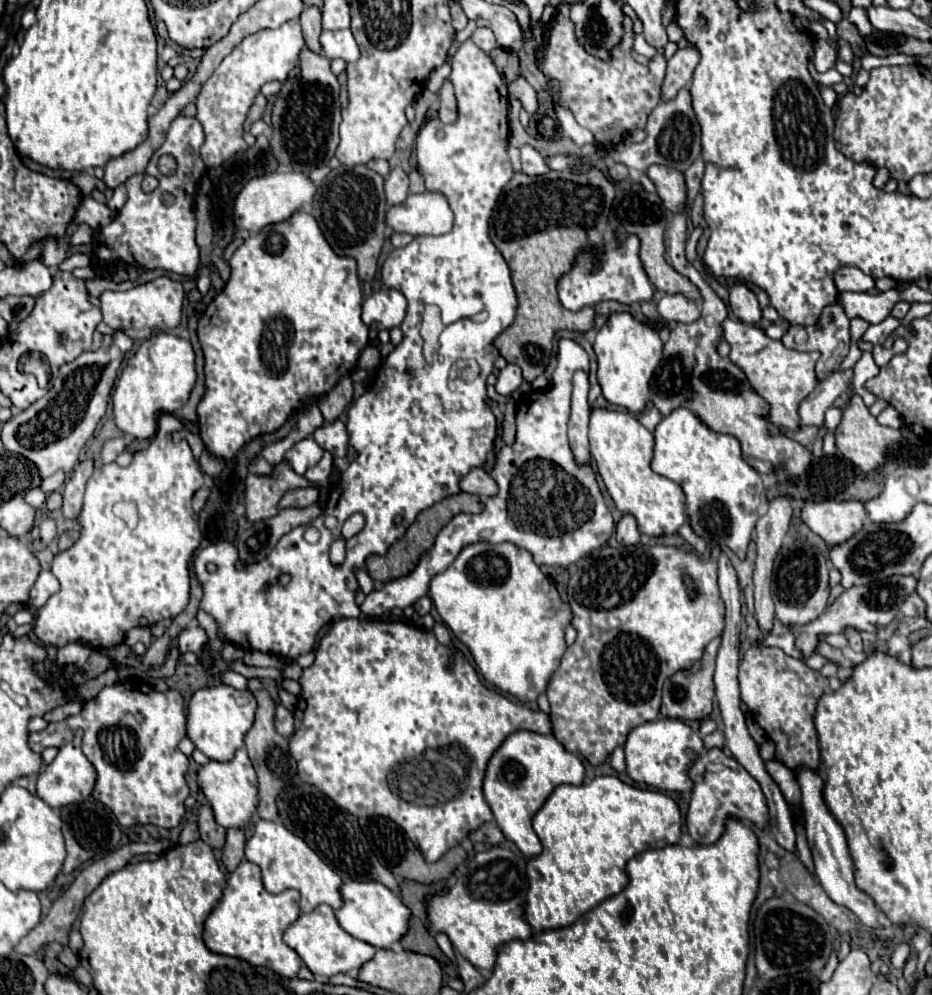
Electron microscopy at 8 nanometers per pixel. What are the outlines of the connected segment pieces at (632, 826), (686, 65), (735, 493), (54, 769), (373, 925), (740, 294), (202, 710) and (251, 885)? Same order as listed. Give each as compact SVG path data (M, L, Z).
M595 777L591 783L583 785L559 785L533 817L533 829L541 839L543 853L527 863L531 885L527 893L525 917L535 931L545 931L569 927L603 899L621 893L629 883L625 865L637 853L679 843L681 811L679 805L664 792L649 788L639 789L623 783L617 777Z
M687 45L683 49L679 49L671 59L669 59L669 65L667 65L667 75L665 75L665 81L663 81L663 99L669 101L677 95L679 89L683 89L685 85L691 83L691 77L693 77L693 69L697 67L699 63L699 51L695 49L695 45Z
M679 407L663 417L655 429L655 455L651 467L655 473L683 487L687 515L695 533L709 541L719 541L737 557L745 557L765 487L761 475L743 461L739 441L733 435L711 431L693 411Z
M77 731L73 741L63 745L59 749L57 757L53 759L53 763L47 765L47 769L39 773L39 779L37 779L37 797L41 797L47 805L59 809L63 805L77 803L77 801L83 801L85 797L89 797L91 791L93 791L93 781L95 781L93 765L89 763L89 759L81 751L81 731Z
M349 881L341 887L343 907L335 911L339 925L359 941L365 941L377 949L391 949L409 931L411 911L405 907L401 897L377 881Z
M735 285L731 287L731 297L729 297L729 305L733 309L733 313L749 323L749 325L757 325L761 321L761 307L759 301L755 297L753 291L749 291L745 285Z
M229 685L199 689L189 701L187 737L213 761L231 761L235 751L243 747L245 733L255 721L257 701L251 691L237 691Z
M243 859L241 865L229 875L227 889L215 911L207 917L203 939L207 949L217 955L237 957L255 967L267 967L281 977L295 977L301 967L301 959L291 947L283 943L283 931L297 917L299 893L295 889L287 889L279 895L265 891L259 867Z

